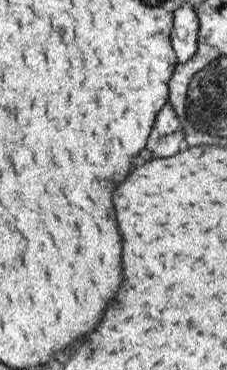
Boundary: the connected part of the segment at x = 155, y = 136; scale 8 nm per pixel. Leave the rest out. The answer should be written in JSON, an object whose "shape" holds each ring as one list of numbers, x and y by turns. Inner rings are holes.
{"shape":[[166,102,156,116,146,149,154,157,170,157,186,147,188,143,186,143,184,128,178,120,178,114,172,108,172,104]]}

